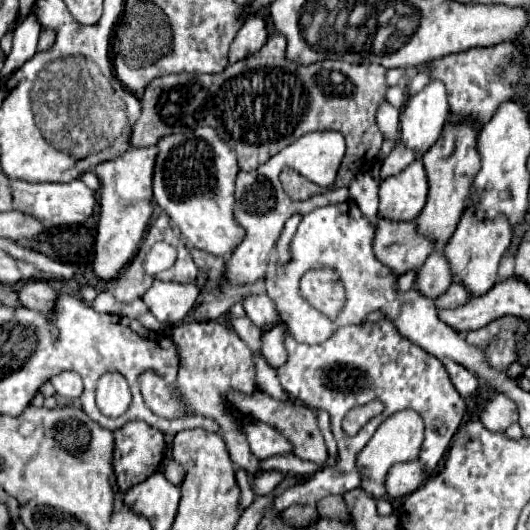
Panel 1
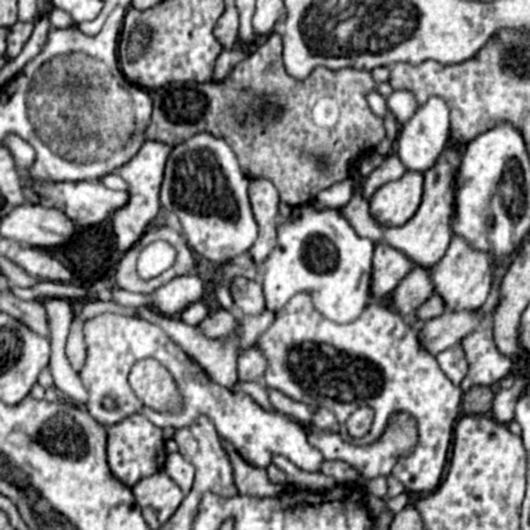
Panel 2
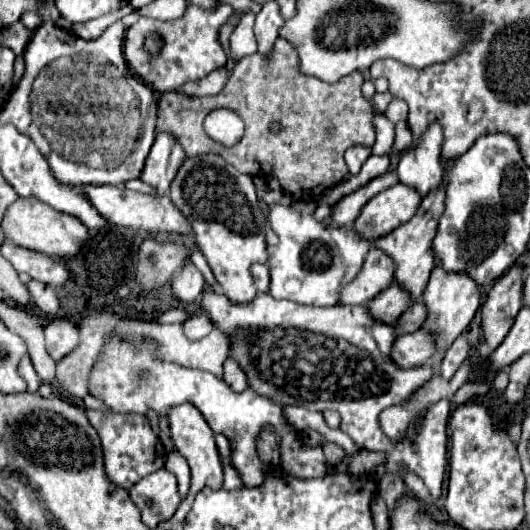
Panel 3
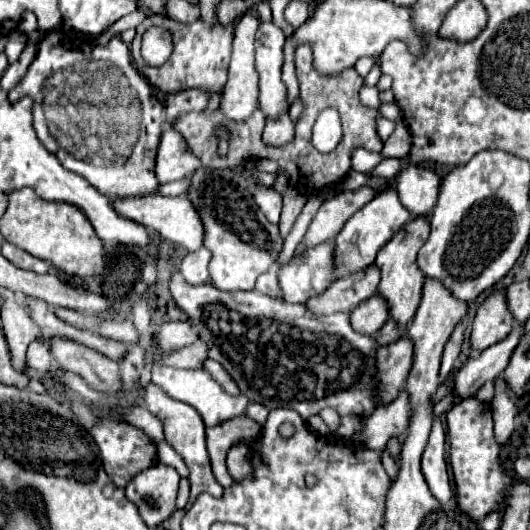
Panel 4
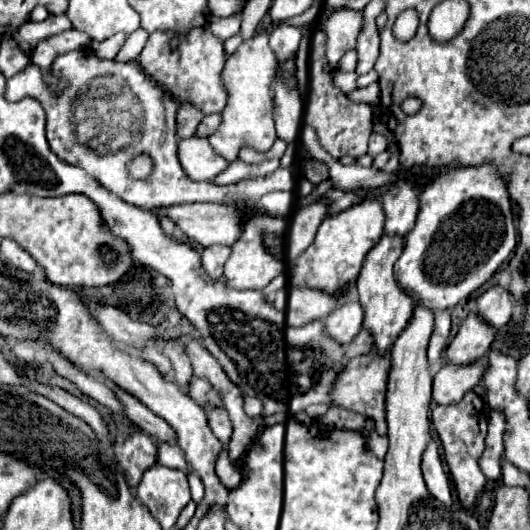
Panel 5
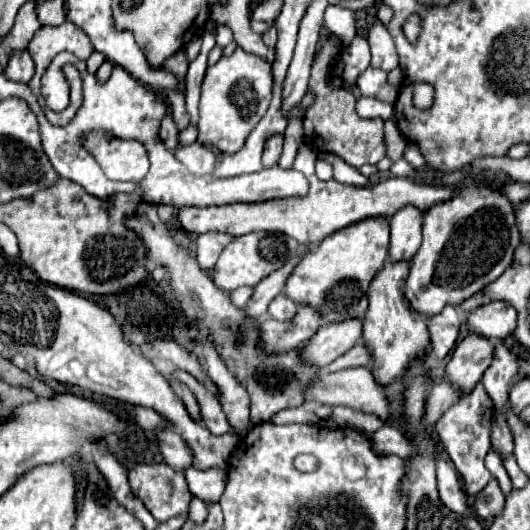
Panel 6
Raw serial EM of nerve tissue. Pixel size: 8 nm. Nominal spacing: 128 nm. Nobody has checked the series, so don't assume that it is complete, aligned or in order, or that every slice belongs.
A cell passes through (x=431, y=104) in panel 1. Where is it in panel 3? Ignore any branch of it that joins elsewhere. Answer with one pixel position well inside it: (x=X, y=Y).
(x=420, y=168)

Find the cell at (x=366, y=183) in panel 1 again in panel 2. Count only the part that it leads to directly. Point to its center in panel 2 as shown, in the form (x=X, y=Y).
(x=424, y=240)

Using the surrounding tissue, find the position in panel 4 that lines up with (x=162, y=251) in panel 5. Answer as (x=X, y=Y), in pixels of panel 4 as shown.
(x=153, y=250)

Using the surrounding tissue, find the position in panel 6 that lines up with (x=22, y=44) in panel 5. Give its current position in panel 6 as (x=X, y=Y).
(x=17, y=43)

